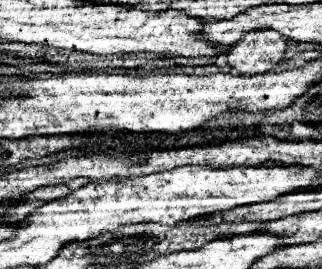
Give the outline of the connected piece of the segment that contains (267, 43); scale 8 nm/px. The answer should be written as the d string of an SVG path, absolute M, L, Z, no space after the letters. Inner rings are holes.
M264 28L248 32L228 50L228 64L242 76L274 72L286 52L286 40L280 32Z

